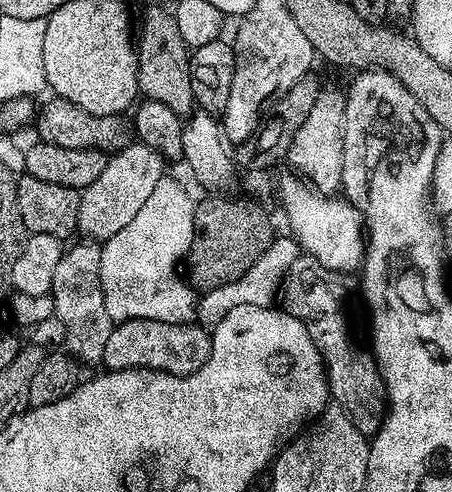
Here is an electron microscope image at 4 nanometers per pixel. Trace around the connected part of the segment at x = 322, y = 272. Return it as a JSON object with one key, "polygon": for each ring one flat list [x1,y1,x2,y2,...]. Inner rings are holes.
{"polygon":[[300,256,282,279,281,306,305,324,327,367,327,389,334,405,344,410,361,433,374,436,383,422,385,391,379,365,370,349,359,347,347,323,347,282,338,270,330,270,310,256]]}

